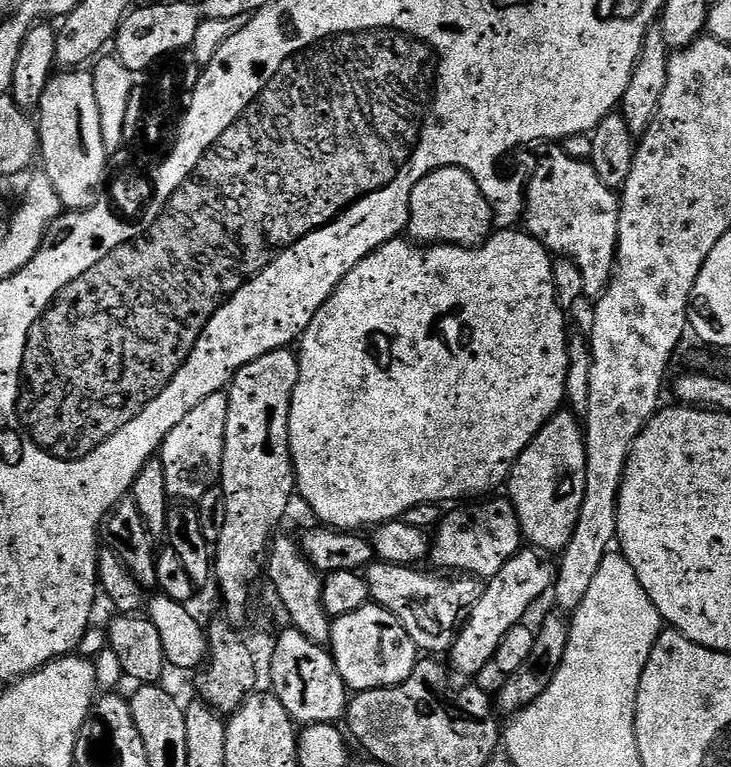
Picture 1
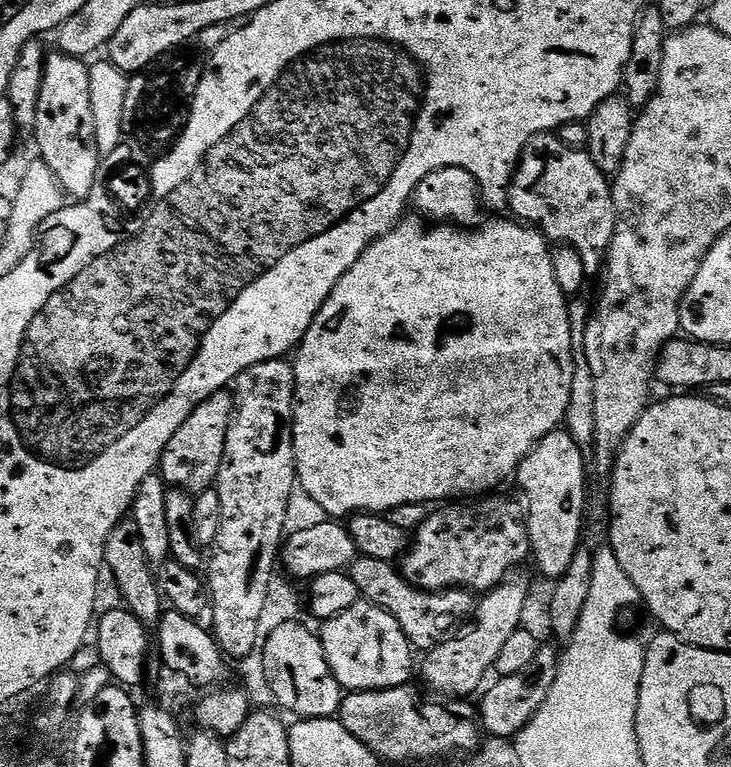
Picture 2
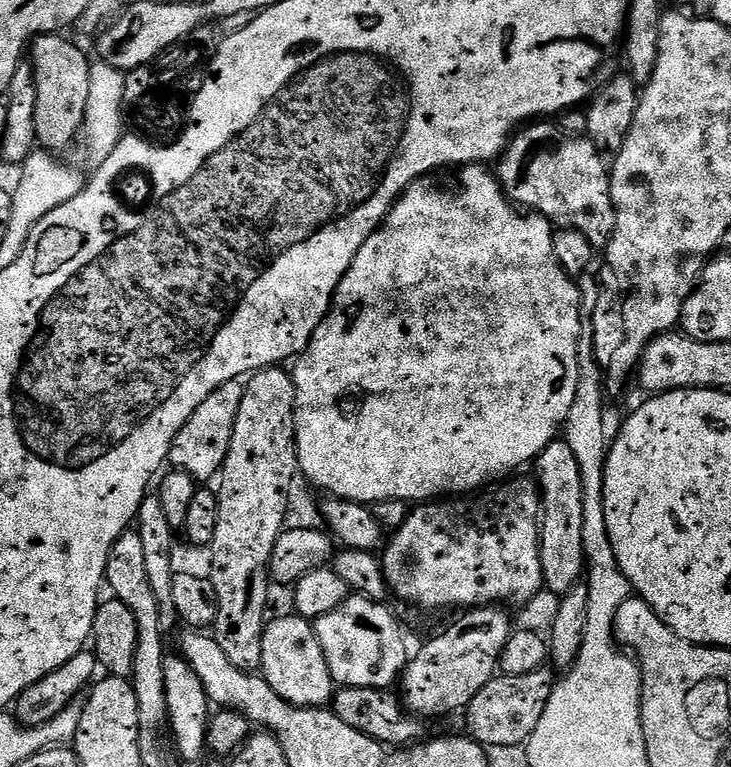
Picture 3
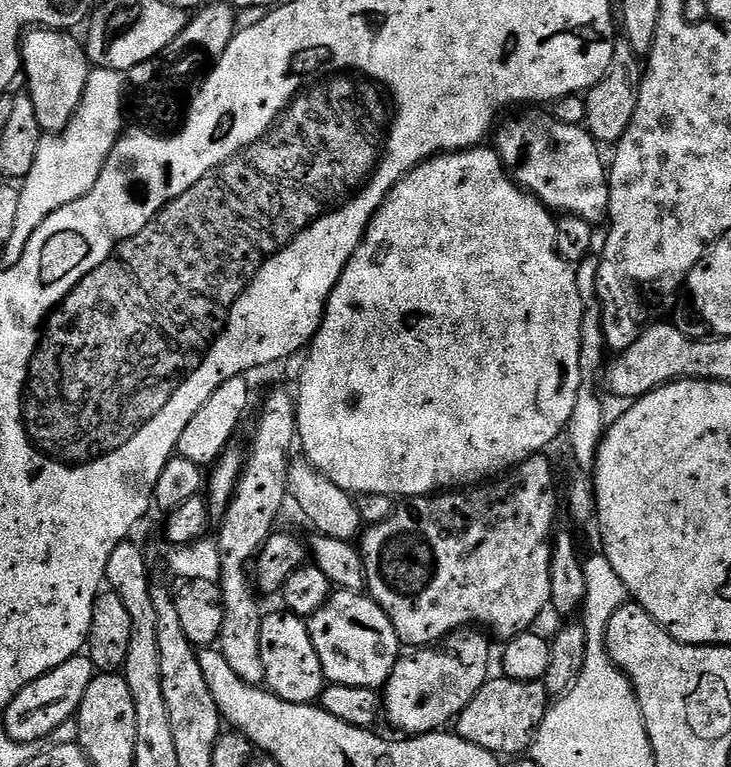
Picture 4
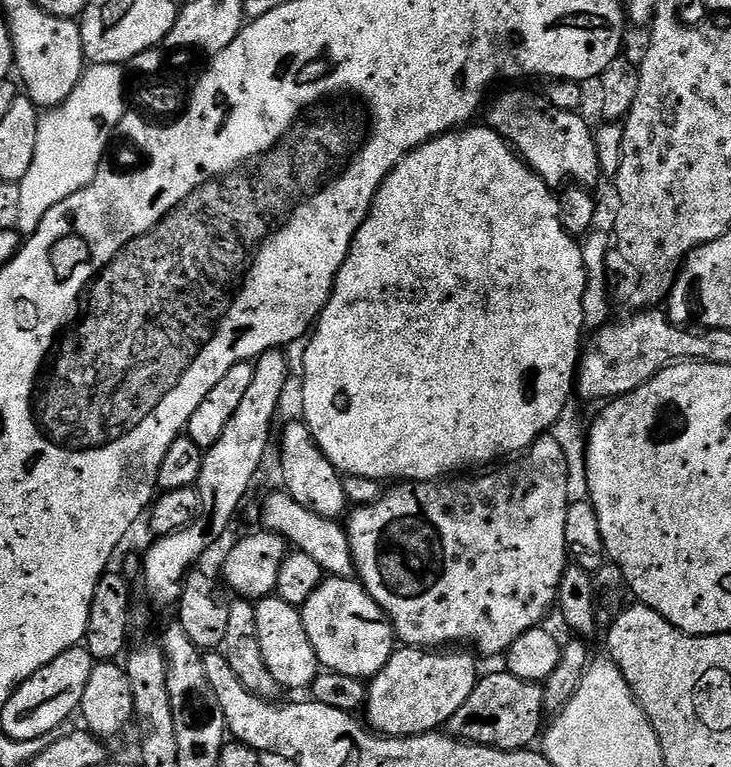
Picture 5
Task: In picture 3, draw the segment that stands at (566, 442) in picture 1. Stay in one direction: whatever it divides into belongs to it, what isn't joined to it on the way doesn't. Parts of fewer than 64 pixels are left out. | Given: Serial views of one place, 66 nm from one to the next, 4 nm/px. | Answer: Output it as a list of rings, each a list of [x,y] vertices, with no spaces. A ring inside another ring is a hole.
[[[557,438],[542,450],[542,454],[534,461],[534,479],[542,497],[542,515],[540,518],[540,561],[542,562],[542,578],[544,588],[552,591],[556,598],[566,595],[575,584],[581,583],[586,576],[584,547],[582,546],[582,474],[578,474],[578,458],[574,458],[574,450]]]

